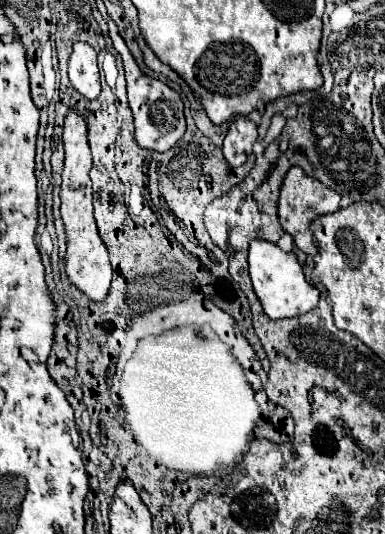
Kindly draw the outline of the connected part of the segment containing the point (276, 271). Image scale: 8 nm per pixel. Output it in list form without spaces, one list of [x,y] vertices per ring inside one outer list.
[[[253,240],[249,244],[249,276],[255,294],[261,300],[265,314],[271,320],[305,314],[313,310],[319,302],[319,290],[305,280],[303,268],[295,252],[283,252],[277,244],[271,244],[267,240]]]

